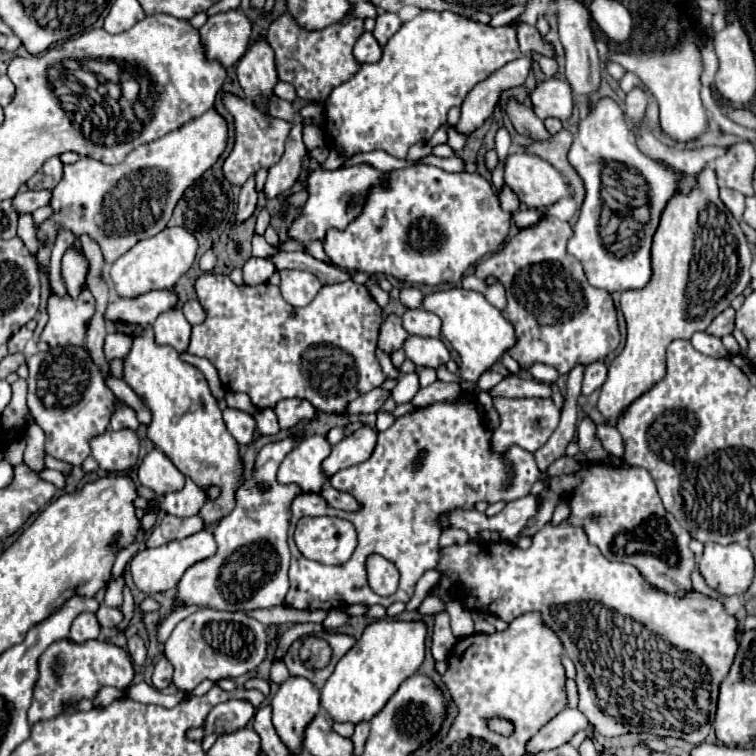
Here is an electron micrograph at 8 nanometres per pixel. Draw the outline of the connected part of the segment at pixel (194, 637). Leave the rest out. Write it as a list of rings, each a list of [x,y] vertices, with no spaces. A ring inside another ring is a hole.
[[[198,609],[182,619],[168,641],[164,643],[164,657],[172,663],[174,683],[180,691],[192,691],[204,679],[218,681],[224,677],[242,677],[256,669],[268,653],[266,627],[246,613],[226,613],[214,609]]]

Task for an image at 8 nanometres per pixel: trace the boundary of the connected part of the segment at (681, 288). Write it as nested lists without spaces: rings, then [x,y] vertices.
[[[710,167],[700,171],[698,185],[688,195],[674,195],[662,213],[660,227],[652,243],[652,269],[654,275],[644,289],[624,291],[620,297],[620,309],[626,319],[626,345],[622,353],[608,365],[608,377],[600,387],[598,411],[606,423],[616,427],[616,419],[624,415],[628,403],[634,403],[640,395],[652,389],[666,375],[666,347],[674,339],[690,339],[696,331],[704,331],[712,319],[722,313],[730,301],[740,295],[750,283],[752,251],[738,221],[724,207],[718,197],[716,175]]]

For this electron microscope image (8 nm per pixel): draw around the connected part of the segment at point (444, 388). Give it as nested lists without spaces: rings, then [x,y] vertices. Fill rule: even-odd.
[[[434,381],[432,385],[422,387],[422,389],[414,395],[412,405],[414,405],[414,407],[426,407],[426,405],[436,403],[436,401],[454,401],[460,393],[462,393],[462,389],[460,389],[458,383]]]

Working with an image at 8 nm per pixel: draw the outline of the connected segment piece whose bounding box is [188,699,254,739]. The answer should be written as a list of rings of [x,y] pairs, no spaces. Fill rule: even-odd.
[[[230,699],[220,705],[216,705],[202,729],[192,729],[188,733],[190,739],[204,739],[210,733],[232,733],[236,729],[242,729],[248,725],[248,721],[254,717],[254,707],[248,701]]]

